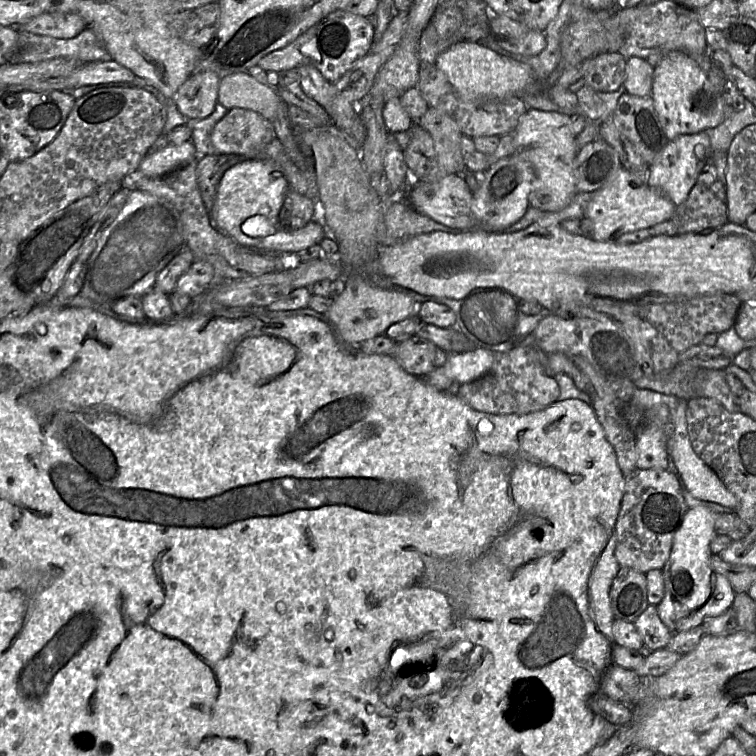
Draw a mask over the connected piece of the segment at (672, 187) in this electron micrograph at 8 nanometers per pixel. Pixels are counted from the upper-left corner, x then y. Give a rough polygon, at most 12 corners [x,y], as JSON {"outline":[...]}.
{"outline":[[705,131],[668,141],[648,185],[675,206],[710,161]]}

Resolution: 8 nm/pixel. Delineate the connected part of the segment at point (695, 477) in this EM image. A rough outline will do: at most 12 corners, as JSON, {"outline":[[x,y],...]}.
{"outline":[[679,400],[668,442],[682,489],[735,511],[736,496],[692,448],[687,401]]}

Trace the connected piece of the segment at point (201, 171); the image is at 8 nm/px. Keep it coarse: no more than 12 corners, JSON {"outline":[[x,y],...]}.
{"outline":[[236,154],[199,155],[197,182],[211,218],[225,172],[253,158]]}

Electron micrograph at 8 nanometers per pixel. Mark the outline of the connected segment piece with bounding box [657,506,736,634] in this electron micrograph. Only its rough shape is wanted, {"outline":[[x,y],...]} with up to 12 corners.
{"outline":[[689,508],[661,570],[673,634],[733,605],[710,563],[716,516]]}

